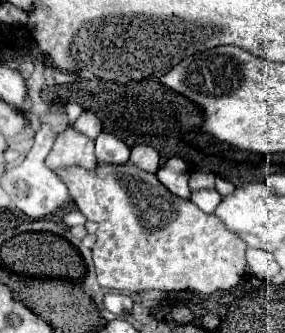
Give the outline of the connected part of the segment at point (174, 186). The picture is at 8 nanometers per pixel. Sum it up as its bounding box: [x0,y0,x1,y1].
[156,158,190,200]

